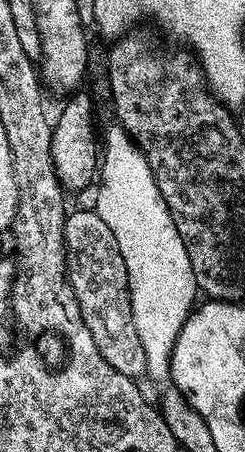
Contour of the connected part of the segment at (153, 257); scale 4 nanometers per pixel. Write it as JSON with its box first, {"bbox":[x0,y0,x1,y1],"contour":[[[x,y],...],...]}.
{"bbox":[92,128,200,382],"contour":[[[115,128],[115,133],[106,141],[106,149],[100,153],[100,176],[97,178],[98,194],[94,197],[92,208],[95,213],[108,223],[112,235],[116,235],[116,243],[120,247],[120,255],[126,268],[126,283],[130,291],[132,303],[132,319],[136,323],[136,335],[140,335],[140,344],[144,346],[146,356],[146,373],[155,382],[165,382],[170,376],[170,356],[176,343],[176,335],[180,335],[180,327],[188,319],[188,315],[196,308],[194,296],[200,290],[196,279],[190,275],[190,262],[186,260],[184,239],[176,231],[176,223],[172,223],[172,215],[168,211],[168,203],[160,195],[156,187],[156,179],[148,167],[148,159],[141,149],[134,144],[125,129]]]}

